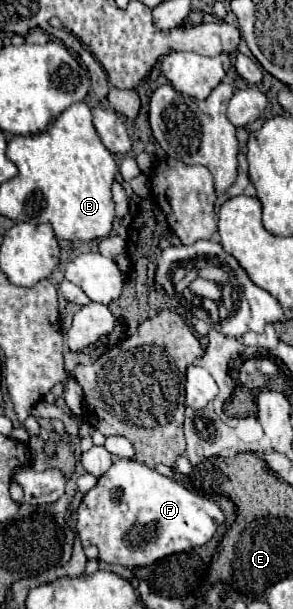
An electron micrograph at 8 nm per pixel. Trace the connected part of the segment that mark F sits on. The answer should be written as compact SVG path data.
M119 459L99 477L77 511L77 535L83 547L95 545L99 559L125 567L145 567L167 555L205 545L225 521L213 501L131 459Z

